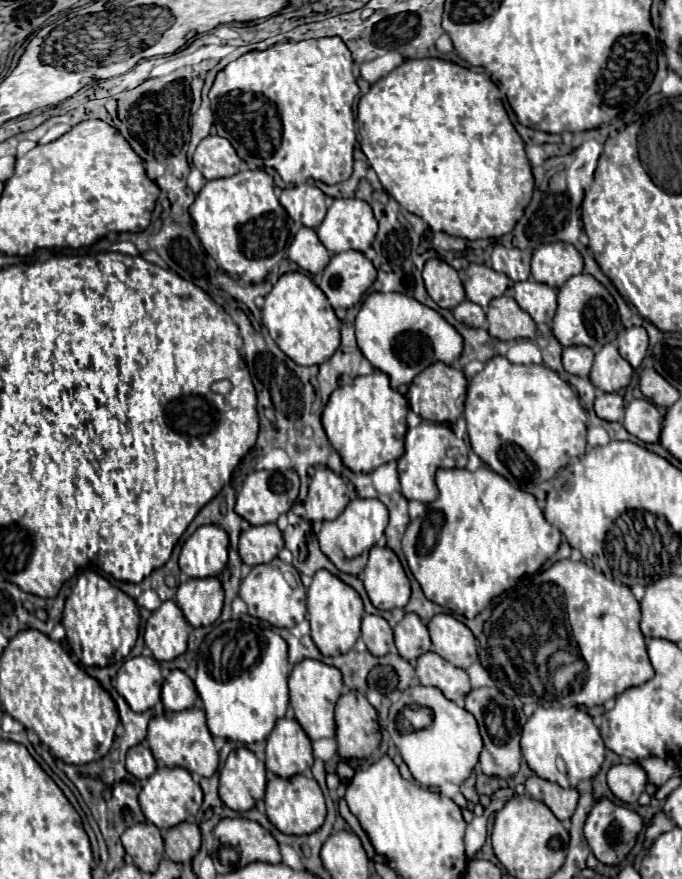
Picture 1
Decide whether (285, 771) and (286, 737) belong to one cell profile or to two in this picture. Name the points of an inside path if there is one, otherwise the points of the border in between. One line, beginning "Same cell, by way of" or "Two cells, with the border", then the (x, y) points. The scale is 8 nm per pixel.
Same cell, by way of (289, 754)

